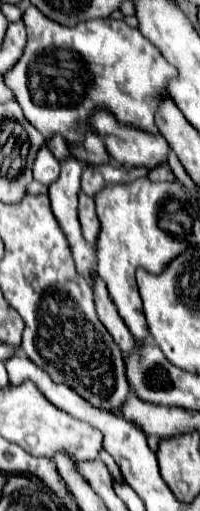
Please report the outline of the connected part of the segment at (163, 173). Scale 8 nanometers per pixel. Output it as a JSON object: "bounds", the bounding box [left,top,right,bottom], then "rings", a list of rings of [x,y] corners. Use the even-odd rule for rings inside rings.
{"bounds":[149,164,175,181],"rings":[[[161,164],[149,172],[149,179],[152,181],[173,181],[175,176],[167,164]]]}

